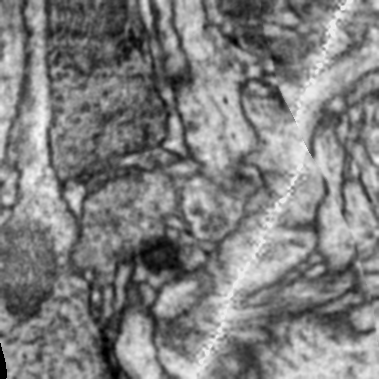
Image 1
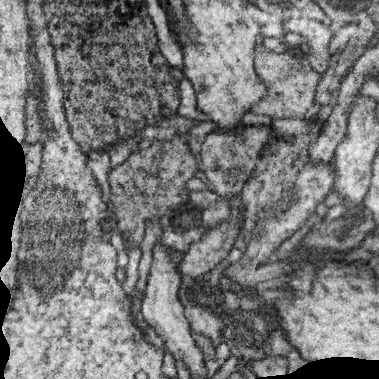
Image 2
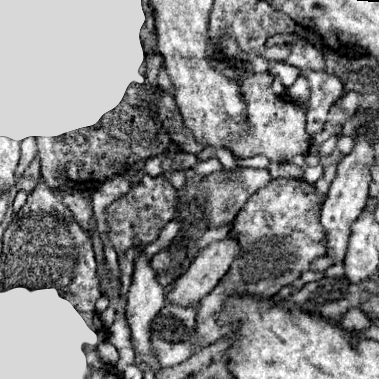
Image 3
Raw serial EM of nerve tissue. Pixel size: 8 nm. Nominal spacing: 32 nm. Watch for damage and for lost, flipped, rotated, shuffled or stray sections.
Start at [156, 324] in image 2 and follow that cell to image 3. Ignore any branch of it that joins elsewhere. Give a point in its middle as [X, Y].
[145, 296]

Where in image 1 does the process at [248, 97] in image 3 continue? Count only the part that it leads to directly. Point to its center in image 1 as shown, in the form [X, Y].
[278, 127]

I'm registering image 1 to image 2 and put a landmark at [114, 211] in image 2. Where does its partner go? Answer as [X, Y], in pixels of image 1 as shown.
[86, 244]

